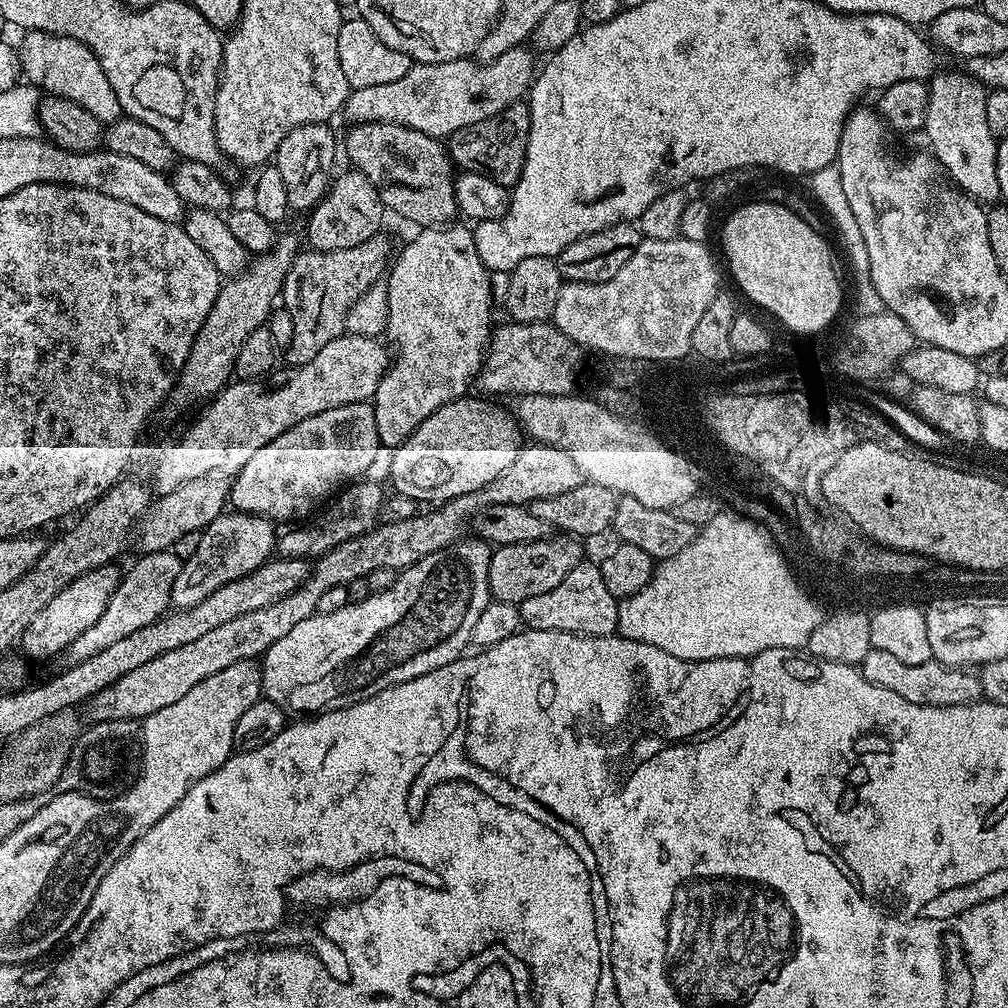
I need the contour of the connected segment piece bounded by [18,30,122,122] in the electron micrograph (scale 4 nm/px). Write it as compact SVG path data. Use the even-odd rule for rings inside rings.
M48 30L36 31L25 31L24 45L21 43L18 48L23 75L45 93L78 102L78 106L90 110L90 114L94 114L94 118L101 122L120 119L122 109L114 94L114 86L110 86L92 51L73 36L53 34Z

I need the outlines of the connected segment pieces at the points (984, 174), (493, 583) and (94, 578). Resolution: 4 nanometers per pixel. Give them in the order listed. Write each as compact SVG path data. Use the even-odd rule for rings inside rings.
M940 70L931 77L922 132L928 135L927 147L931 155L940 161L948 179L970 199L992 206L1000 200L1000 187L996 170L998 141L994 134L990 134L990 126L986 122L988 92L973 76L961 76L947 76L944 70Z
M549 538L539 540L536 544L502 544L493 551L490 558L490 574L488 575L488 591L501 604L519 606L526 598L534 598L534 594L546 594L546 590L554 590L574 566L584 559L584 548L579 539Z
M109 566L90 570L82 574L82 578L76 578L74 582L70 582L70 586L66 586L66 590L59 592L34 618L34 622L26 626L22 648L25 648L36 660L48 660L59 652L60 655L67 653L68 647L79 636L86 634L86 630L90 630L90 626L98 622L98 618L102 618L102 610L106 610L121 579L121 569Z

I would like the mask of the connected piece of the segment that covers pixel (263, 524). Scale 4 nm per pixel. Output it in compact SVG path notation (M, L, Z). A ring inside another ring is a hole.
M228 510L220 515L200 532L198 550L188 560L183 561L180 566L178 578L174 578L174 590L172 591L172 604L177 609L189 608L204 598L210 598L214 590L220 586L226 586L228 582L234 582L246 574L250 574L254 569L261 568L273 555L278 544L278 532L275 532L273 521L263 516L252 516L248 512L237 512Z

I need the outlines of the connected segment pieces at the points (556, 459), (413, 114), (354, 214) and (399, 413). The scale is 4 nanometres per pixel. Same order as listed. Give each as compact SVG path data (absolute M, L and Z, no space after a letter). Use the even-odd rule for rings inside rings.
M525 443L518 458L510 462L508 469L498 474L498 478L494 478L494 482L484 488L445 500L439 510L421 511L408 521L377 523L366 534L346 539L337 548L319 557L307 582L286 598L270 606L262 606L262 610L242 614L241 617L202 634L202 638L186 642L186 646L178 646L178 650L170 650L158 658L150 658L150 662L142 662L138 670L130 670L130 674L118 678L109 688L102 689L92 697L91 719L96 722L142 722L150 714L158 714L158 710L178 702L178 698L184 697L189 690L194 690L194 686L198 686L202 678L210 678L210 674L218 674L218 670L226 670L226 666L234 666L234 662L263 657L267 648L274 646L274 642L278 642L278 638L284 637L289 630L294 630L298 622L306 622L306 618L317 615L318 598L322 598L322 594L326 594L330 586L355 585L355 580L363 581L374 574L374 570L383 568L403 570L426 558L426 554L449 548L465 535L464 527L467 526L468 519L472 515L475 517L481 510L491 509L493 504L528 506L533 500L566 494L566 490L574 490L580 483L580 471L568 452L552 448L548 444ZM440 510L441 512L436 512Z
M524 46L511 48L487 62L465 58L441 64L413 63L411 70L395 82L351 89L342 116L352 124L401 124L427 136L453 136L474 122L506 110L506 106L517 103L531 89L537 68L526 49Z
M347 170L331 181L324 198L311 209L308 220L309 249L317 252L350 250L381 231L380 223L386 217L386 209L378 190L361 172Z
M459 223L417 231L417 236L401 250L400 257L397 260L395 257L391 261L390 271L386 276L386 287L388 289L388 326L386 336L392 339L393 345L391 344L391 347L394 349L394 355L391 357L388 371L378 382L378 390L371 401L371 405L374 410L374 422L378 422L378 438L381 445L388 450L395 450L399 444L409 440L412 437L412 432L418 430L418 426L422 426L422 422L426 422L426 418L430 418L430 414L437 412L442 405L450 400L461 399L467 393L464 391L471 384L473 387L474 381L479 377L480 370L484 366L486 353L494 331L494 323L492 324L494 301L492 299L491 278L488 268L482 262L482 258L478 258L478 250L474 246L474 238L472 237L473 229L463 223L460 223L461 225Z

